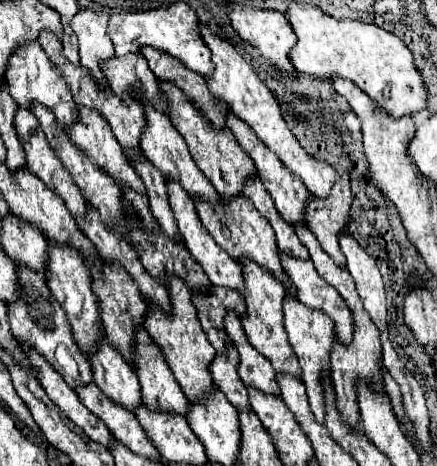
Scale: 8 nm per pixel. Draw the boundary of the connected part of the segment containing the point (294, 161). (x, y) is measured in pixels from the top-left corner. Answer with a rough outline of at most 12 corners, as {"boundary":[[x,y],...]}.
{"boundary":[[206,24],[214,96],[318,198],[336,170],[312,158],[254,66]]}

